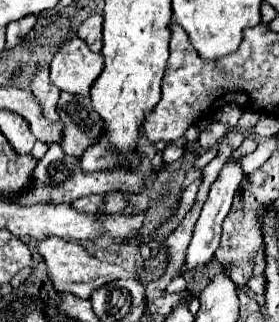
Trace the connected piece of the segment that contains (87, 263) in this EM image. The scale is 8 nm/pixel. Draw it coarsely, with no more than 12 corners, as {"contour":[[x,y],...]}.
{"contour":[[48,237],[36,251],[56,291],[88,299],[108,281],[134,277],[88,255]]}

